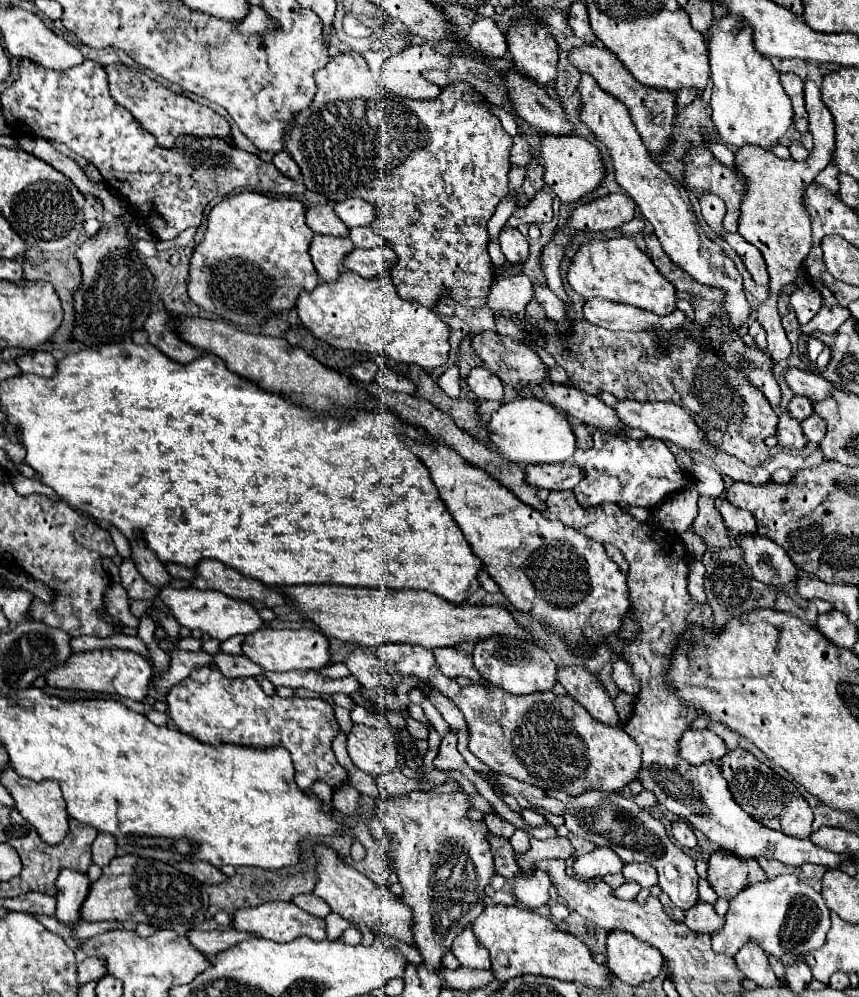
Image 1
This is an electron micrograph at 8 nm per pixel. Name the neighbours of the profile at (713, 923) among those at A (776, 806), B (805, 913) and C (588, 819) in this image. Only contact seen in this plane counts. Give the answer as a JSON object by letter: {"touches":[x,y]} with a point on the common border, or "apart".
{"A":"apart","B":{"touches":[722,928]},"C":{"touches":[692,906]}}

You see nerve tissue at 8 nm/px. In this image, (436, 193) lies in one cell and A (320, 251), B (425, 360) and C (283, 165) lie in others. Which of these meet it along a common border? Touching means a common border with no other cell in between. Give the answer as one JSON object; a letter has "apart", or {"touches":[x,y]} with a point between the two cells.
{"A":{"touches":[351,241]},"B":{"touches":[405,299]},"C":{"touches":[294,161]}}

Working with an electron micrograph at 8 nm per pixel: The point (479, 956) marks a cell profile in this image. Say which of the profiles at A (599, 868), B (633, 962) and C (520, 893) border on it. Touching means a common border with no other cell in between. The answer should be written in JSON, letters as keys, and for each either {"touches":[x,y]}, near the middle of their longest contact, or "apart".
{"A":"apart","B":"apart","C":"apart"}

